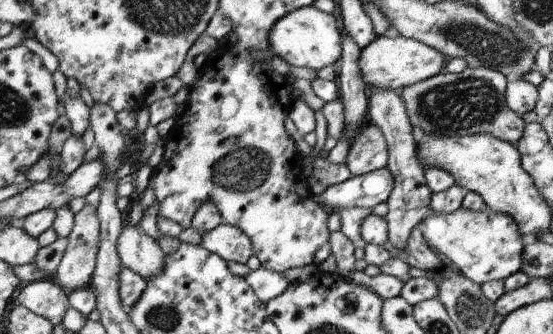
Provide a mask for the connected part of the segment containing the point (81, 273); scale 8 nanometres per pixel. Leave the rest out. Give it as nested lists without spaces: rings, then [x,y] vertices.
[[[86,204],[74,216],[66,251],[52,277],[68,296],[74,290],[89,287],[97,268],[101,232],[97,210]]]

